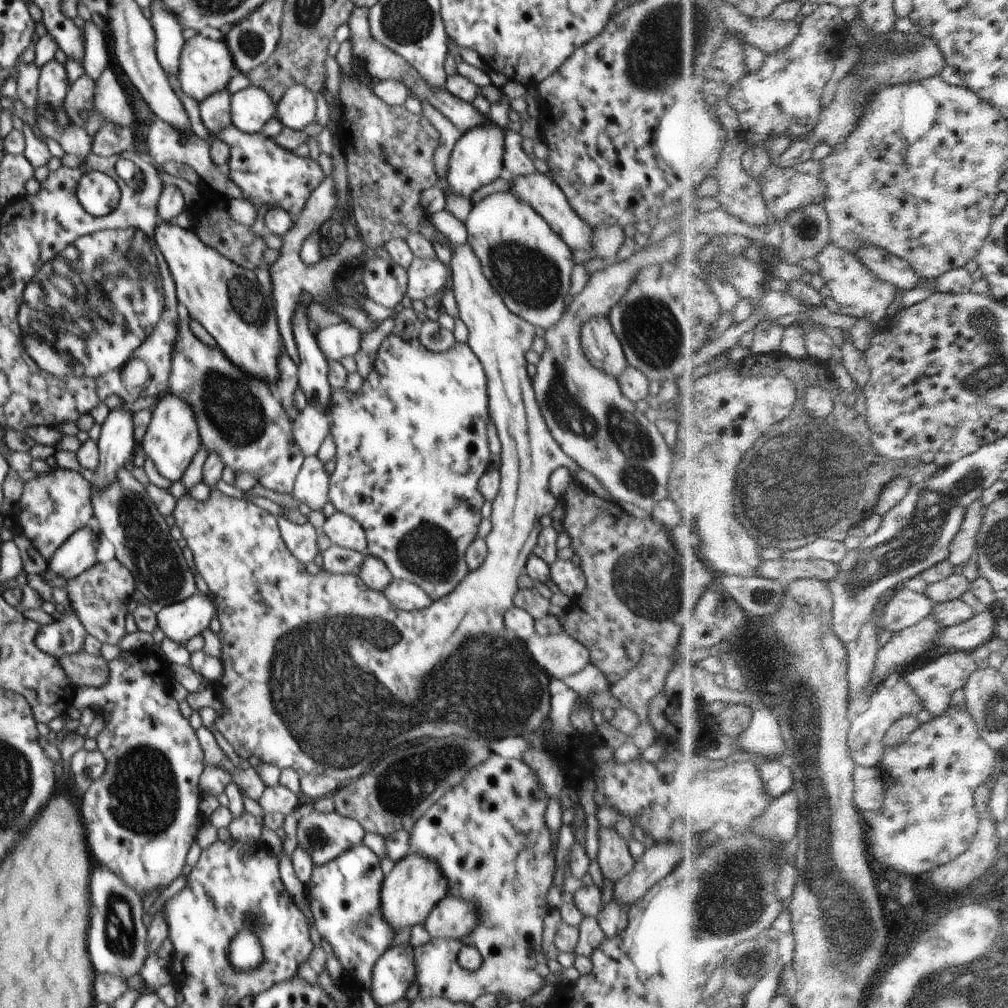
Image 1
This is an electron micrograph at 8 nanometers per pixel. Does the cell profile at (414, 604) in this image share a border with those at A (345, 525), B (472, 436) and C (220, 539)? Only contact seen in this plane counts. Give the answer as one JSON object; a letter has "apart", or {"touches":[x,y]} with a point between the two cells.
{"A":"apart","B":{"touches":[417,585]},"C":{"touches":[402,609]}}

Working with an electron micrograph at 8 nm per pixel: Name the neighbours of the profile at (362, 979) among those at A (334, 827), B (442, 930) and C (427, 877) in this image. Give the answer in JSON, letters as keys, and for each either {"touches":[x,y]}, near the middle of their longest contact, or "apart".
{"A":{"touches":[339,855]},"B":"apart","C":{"touches":[380,904]}}

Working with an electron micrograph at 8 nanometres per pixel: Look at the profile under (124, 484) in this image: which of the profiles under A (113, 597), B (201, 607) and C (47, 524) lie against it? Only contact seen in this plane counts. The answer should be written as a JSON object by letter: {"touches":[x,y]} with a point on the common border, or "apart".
{"A":{"touches":[128,568]},"B":{"touches":[180,600]},"C":{"touches":[92,506]}}

